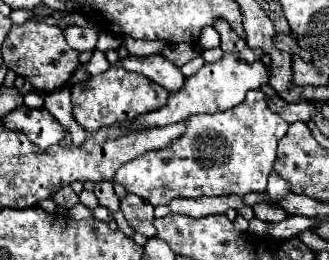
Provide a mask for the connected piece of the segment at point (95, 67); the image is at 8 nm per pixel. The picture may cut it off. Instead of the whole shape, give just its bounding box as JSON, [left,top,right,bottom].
[71,51,111,85]

